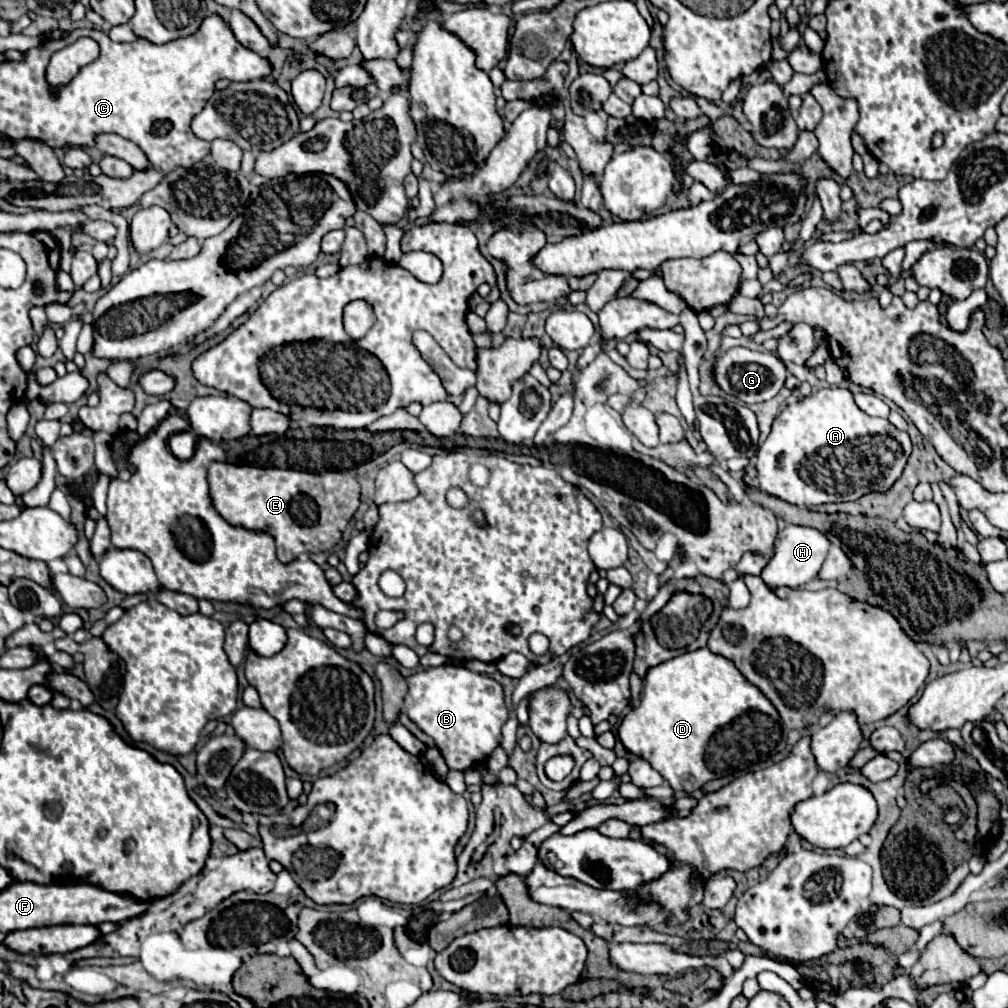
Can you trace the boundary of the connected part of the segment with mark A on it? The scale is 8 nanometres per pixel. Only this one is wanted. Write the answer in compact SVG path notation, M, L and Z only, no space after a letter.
M844 387L820 389L788 405L756 455L758 487L798 507L856 501L870 491L886 491L902 473L912 443L888 419L866 415Z

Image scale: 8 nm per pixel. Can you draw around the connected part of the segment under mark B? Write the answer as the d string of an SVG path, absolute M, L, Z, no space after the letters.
M460 665L428 667L406 681L408 692L404 697L404 711L442 749L450 769L466 771L500 745L502 725L508 721L508 709L498 681Z

